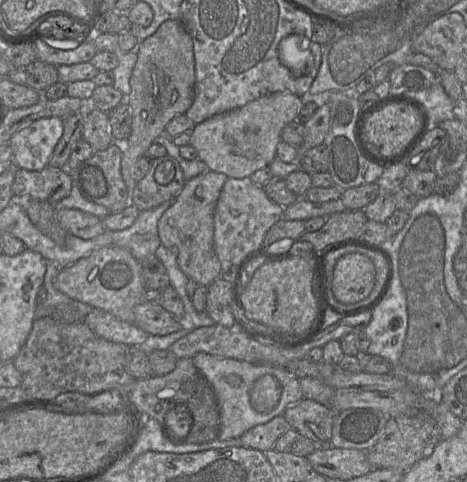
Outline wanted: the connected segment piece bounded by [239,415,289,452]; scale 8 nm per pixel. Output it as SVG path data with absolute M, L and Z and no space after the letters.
M279 415L270 421L259 424L244 432L239 440L242 446L265 452L272 449L276 440L285 433L289 424L283 415Z

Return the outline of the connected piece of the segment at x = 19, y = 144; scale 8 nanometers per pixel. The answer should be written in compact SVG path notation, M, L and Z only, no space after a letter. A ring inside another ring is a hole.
M42 117L15 132L8 144L14 168L37 171L49 165L54 148L63 134L60 117Z

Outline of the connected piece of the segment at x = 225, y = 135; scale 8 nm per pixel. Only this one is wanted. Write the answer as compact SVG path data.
M273 93L257 98L246 105L212 116L196 124L191 130L191 142L197 153L198 159L205 162L210 171L223 173L228 178L242 179L250 177L276 158L277 145L281 139L283 128L294 121L303 107L302 99L292 93Z

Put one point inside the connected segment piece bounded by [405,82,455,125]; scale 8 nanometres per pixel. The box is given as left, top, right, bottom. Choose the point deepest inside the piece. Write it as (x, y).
(439, 107)

